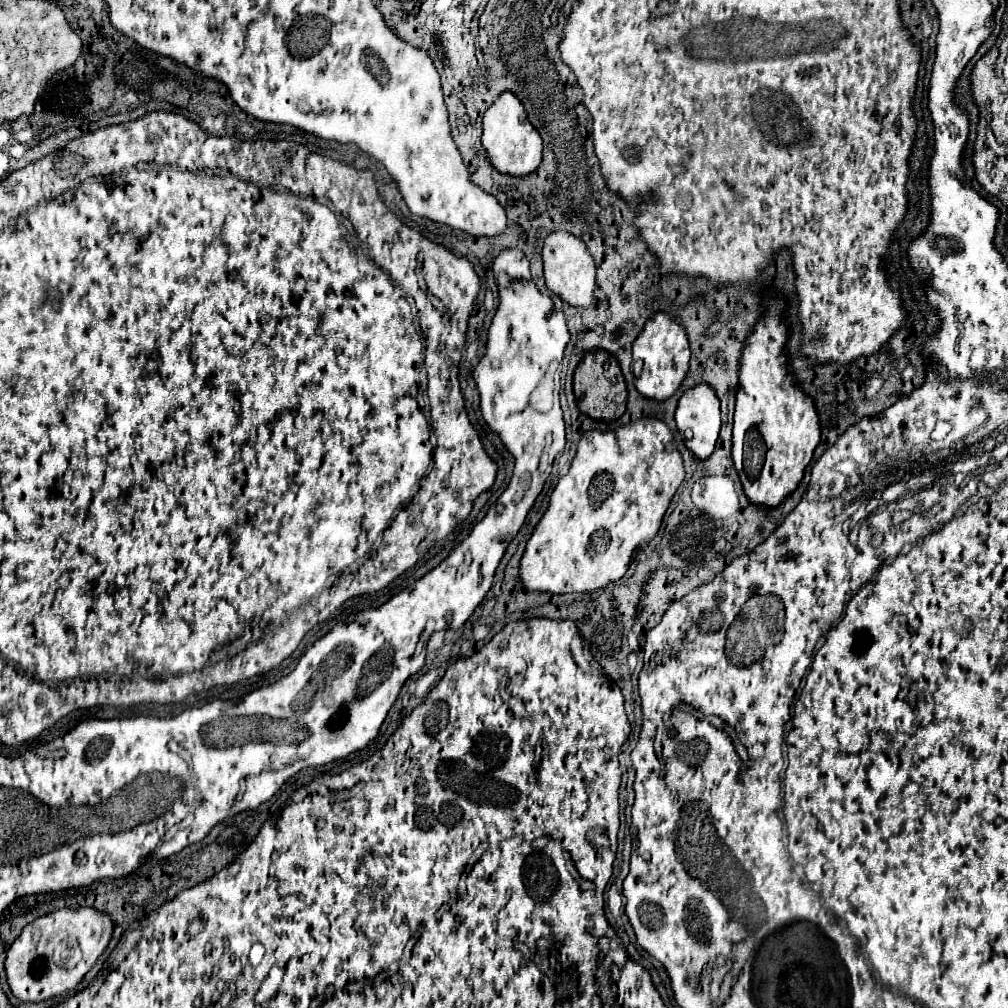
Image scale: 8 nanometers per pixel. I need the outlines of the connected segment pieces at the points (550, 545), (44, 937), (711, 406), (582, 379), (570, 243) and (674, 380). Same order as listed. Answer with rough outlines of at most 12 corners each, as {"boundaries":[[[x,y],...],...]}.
{"boundaries":[[[660,419],[588,431],[520,560],[618,581],[684,481]],[[94,907],[24,927],[6,957],[12,995],[78,987],[112,939]],[[706,383],[676,409],[684,445],[708,459],[720,433],[720,403]],[[590,351],[574,373],[580,411],[616,421],[626,381],[608,351]],[[566,233],[546,237],[546,287],[574,307],[594,301],[596,267]],[[656,313],[634,341],[638,393],[672,397],[688,373],[684,327]]]}

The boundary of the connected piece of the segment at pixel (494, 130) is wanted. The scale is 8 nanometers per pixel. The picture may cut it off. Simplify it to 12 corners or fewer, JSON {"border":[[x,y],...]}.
{"border":[[502,93],[484,113],[494,169],[534,173],[542,139],[522,103]]}

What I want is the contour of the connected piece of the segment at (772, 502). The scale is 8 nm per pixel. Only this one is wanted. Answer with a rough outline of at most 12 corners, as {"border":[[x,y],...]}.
{"border":[[772,297],[740,359],[732,459],[778,507],[820,443]]}

